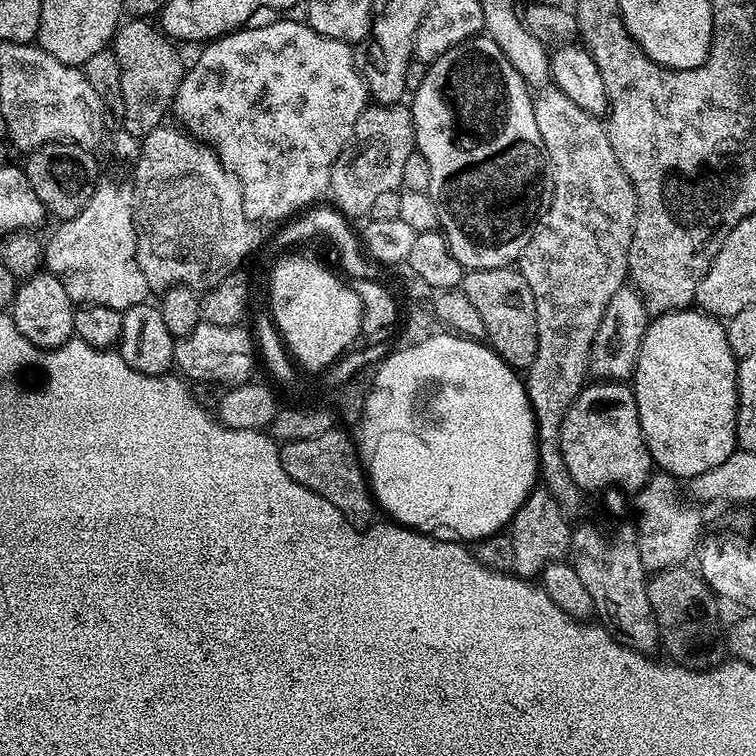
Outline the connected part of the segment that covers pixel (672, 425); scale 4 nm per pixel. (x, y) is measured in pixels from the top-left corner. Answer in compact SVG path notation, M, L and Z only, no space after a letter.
M689 306L679 312L659 313L649 323L638 350L634 391L644 441L648 453L652 455L653 465L659 471L668 472L677 478L701 476L714 470L714 466L722 466L722 462L726 462L726 458L737 451L737 367L738 358L730 350L728 329L717 317Z

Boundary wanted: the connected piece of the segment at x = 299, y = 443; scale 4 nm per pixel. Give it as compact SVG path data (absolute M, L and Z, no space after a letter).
M333 430L326 434L318 434L318 438L289 440L281 447L280 457L286 474L290 474L294 482L306 486L314 494L338 506L345 520L351 520L357 526L368 526L373 523L372 489L353 437L351 440L346 433Z

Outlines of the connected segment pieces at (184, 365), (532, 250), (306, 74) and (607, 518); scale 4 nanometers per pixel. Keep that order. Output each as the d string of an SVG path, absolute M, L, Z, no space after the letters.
M202 322L190 335L181 336L176 341L175 367L181 368L179 371L192 382L209 380L212 384L235 386L253 379L252 367L255 364L258 364L258 352L254 347L254 336L244 326Z
M548 90L535 93L532 105L552 174L552 201L518 261L518 270L534 294L534 310L538 318L536 357L526 369L526 404L536 420L539 479L548 492L554 494L560 509L565 514L573 514L580 508L582 490L578 482L570 478L566 458L562 458L560 431L570 406L578 398L580 389L585 387L584 375L587 377L590 372L592 344L596 340L602 314L606 314L610 298L614 298L619 288L625 287L630 276L628 252L632 249L632 229L636 226L636 191L614 154L611 135L601 117L582 110L582 106L570 102L566 94L555 90L544 91Z
M276 20L273 24L262 25L261 28L252 27L241 27L235 32L229 32L226 36L205 43L201 47L204 49L201 50L200 57L193 64L190 64L184 77L180 79L176 99L172 101L171 111L174 116L176 112L177 118L181 120L177 121L187 131L191 132L197 140L203 140L208 147L216 150L216 155L224 163L225 168L240 183L244 198L244 209L253 222L261 222L260 220L284 222L296 216L301 210L315 205L321 199L319 196L322 194L324 196L329 191L331 168L338 156L342 154L344 147L348 145L350 137L352 137L354 122L358 122L362 110L369 107L370 97L362 74L356 68L353 45L343 44L342 41L334 38L326 38L322 34L318 34L318 30L314 30L306 22L300 21L299 24L296 20Z
M605 488L597 496L600 497L593 502L592 513L580 525L572 528L570 562L578 570L578 578L582 578L586 591L590 594L593 609L608 619L607 627L615 633L620 643L645 654L655 653L655 648L657 650L661 647L659 626L655 621L654 610L651 609L650 599L647 598L648 580L638 544L640 530L637 521L628 517L630 500L624 497L627 495L623 491L615 488Z

